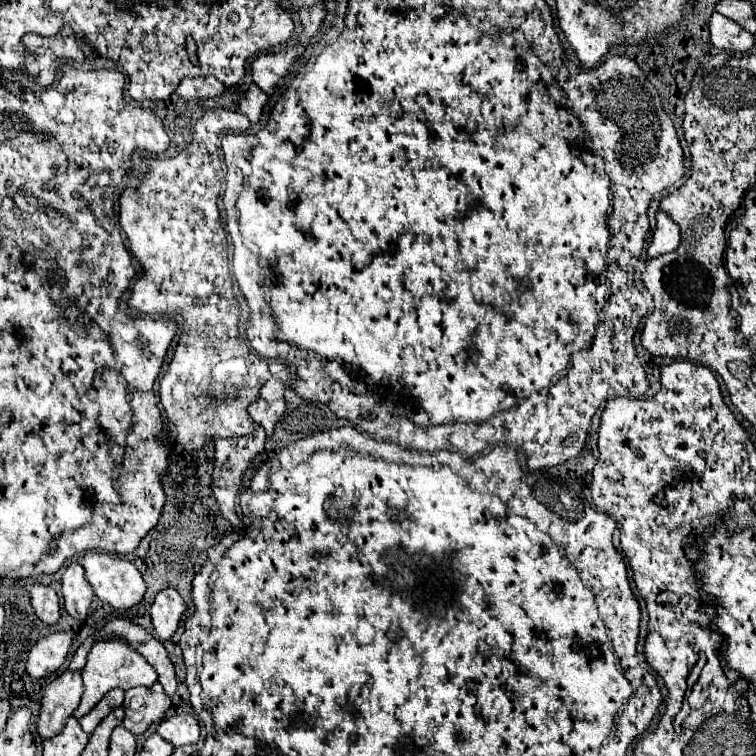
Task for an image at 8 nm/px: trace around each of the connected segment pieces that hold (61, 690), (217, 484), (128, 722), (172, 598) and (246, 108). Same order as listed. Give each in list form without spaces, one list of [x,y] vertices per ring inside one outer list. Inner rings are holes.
[[[64,672],[46,684],[42,694],[42,708],[36,722],[36,730],[42,738],[50,738],[52,734],[62,732],[66,718],[78,708],[82,696],[80,688],[80,672],[70,674]]]
[[[258,426],[254,432],[240,436],[240,438],[226,438],[226,440],[214,440],[214,450],[216,450],[216,462],[214,462],[214,474],[212,474],[212,494],[218,502],[220,514],[228,522],[236,522],[236,512],[234,512],[234,500],[238,494],[238,488],[242,484],[244,472],[248,470],[252,458],[264,450],[266,434],[262,426]]]
[[[156,682],[154,686],[130,688],[130,690],[126,690],[126,696],[124,696],[122,726],[130,734],[140,736],[148,730],[150,724],[162,720],[170,706],[172,706],[172,702],[164,694],[160,682]]]
[[[166,588],[156,594],[150,606],[150,618],[160,640],[170,640],[174,636],[182,614],[186,614],[186,604],[176,590]]]
[[[250,84],[250,88],[246,90],[246,94],[238,100],[238,110],[248,116],[250,124],[258,124],[266,100],[268,100],[268,94],[264,94],[262,90],[258,90],[258,86]]]

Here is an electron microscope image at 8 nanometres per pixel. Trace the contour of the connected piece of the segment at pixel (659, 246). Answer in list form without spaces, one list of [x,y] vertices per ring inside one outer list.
[[[658,212],[656,214],[656,230],[652,234],[652,240],[648,244],[646,254],[650,258],[656,258],[656,256],[662,256],[662,254],[674,252],[678,248],[678,244],[680,244],[680,228],[678,228],[678,224],[670,216]]]

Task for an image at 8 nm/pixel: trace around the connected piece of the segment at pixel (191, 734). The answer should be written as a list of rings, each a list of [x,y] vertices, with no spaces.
[[[174,714],[170,718],[164,718],[158,724],[156,734],[160,734],[174,748],[180,748],[180,746],[198,742],[200,726],[198,726],[198,720],[190,714]]]

